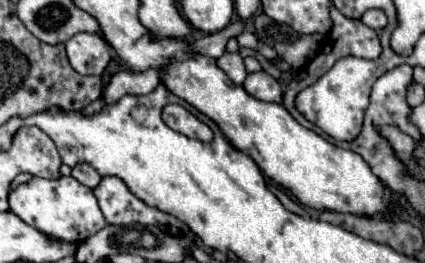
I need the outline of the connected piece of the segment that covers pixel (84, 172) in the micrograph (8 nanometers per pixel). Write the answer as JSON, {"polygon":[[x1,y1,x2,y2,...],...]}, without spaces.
{"polygon":[[78,163,76,167,72,167,72,177,78,179,82,185,86,185,86,187,90,187,90,189,94,189,94,187,98,185,98,181,102,179,102,177,96,173,96,169,92,169,88,163]]}

